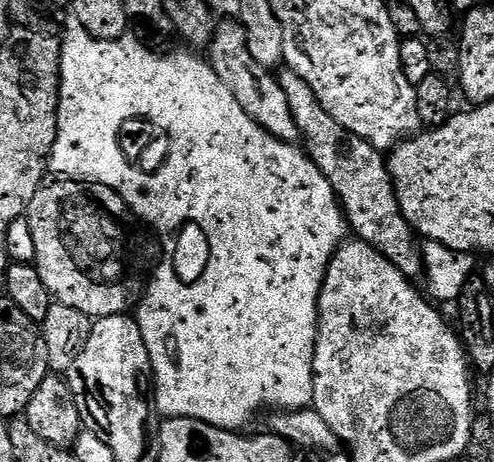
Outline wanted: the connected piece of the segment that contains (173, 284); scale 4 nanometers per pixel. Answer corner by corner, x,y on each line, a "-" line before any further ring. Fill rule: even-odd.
68,22
67,31
62,31
61,34
63,47
59,61
59,127
51,149
49,170
52,175
62,176
67,180
99,182
102,186
113,188
113,192
117,192
127,201
132,214
140,223
148,222
155,229
154,237
157,242
159,237
159,242
163,245
163,259
160,260
155,275
152,278
150,275
137,307
141,336
145,336
145,348
149,348
154,409
158,413
160,410
160,415
169,418
192,418
205,424
213,424
222,430
236,432
247,428
251,417
258,410
294,412
308,409
313,403
313,352
315,330
319,326
319,293
333,256
349,234
343,207
339,205
339,197
333,192
329,180
325,180
314,160
308,158
298,145
274,138
269,132
265,132
265,128
261,128
261,124
252,120
245,108
237,104
233,92
229,92
229,88
221,84
217,72
213,72
206,57
198,58
195,55
198,53
187,48
182,48
176,54
154,54
145,43
138,42
132,36
97,40
91,38
89,32
85,32
80,22
-
127,114
151,114
151,118
155,118
159,126
167,126
167,159
156,174
151,174
146,169
139,174
135,174
135,170
127,170
127,166
123,166
123,158
119,158
119,150
115,150
115,126
119,126
119,118
127,118

